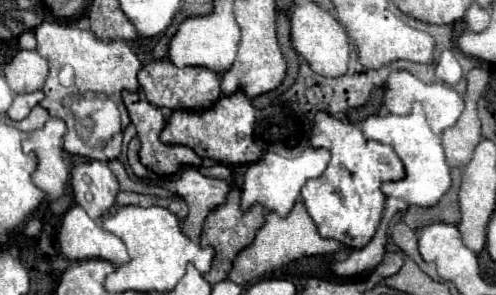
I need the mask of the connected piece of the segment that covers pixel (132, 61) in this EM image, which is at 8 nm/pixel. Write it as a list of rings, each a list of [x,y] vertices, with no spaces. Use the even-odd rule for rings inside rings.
[[[44,21],[36,30],[36,40],[38,40],[38,54],[44,56],[48,60],[48,66],[50,66],[50,74],[48,74],[48,80],[44,84],[44,94],[46,98],[40,102],[42,106],[50,106],[52,110],[52,116],[60,116],[60,102],[62,98],[70,96],[70,94],[84,94],[84,92],[104,92],[106,96],[110,96],[120,112],[122,112],[122,128],[126,128],[130,124],[130,118],[128,118],[128,112],[122,104],[122,98],[120,98],[120,92],[122,90],[136,90],[140,88],[138,86],[138,72],[142,68],[140,60],[137,58],[134,51],[131,49],[127,41],[124,40],[112,40],[112,42],[106,42],[106,40],[98,40],[94,38],[92,32],[79,28],[75,23],[66,23],[66,25],[57,21]],[[70,64],[76,72],[76,80],[72,86],[64,88],[60,82],[58,82],[58,72],[62,66]]]

